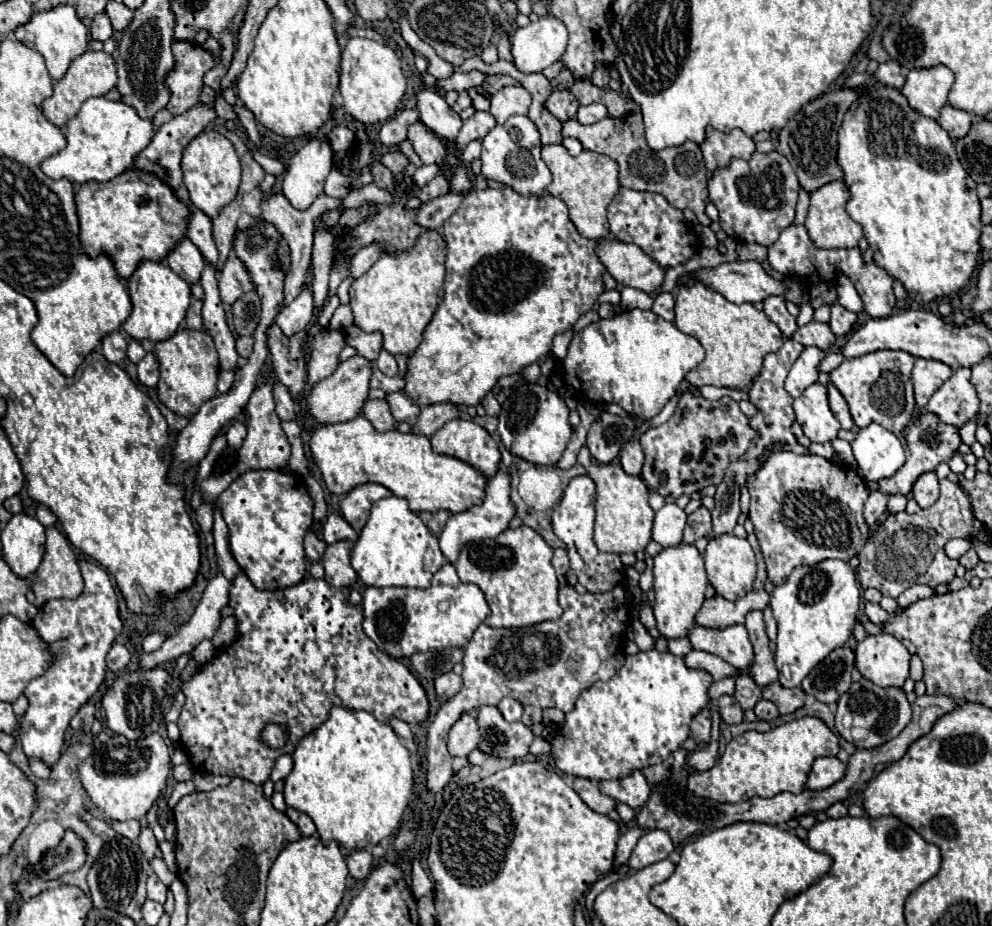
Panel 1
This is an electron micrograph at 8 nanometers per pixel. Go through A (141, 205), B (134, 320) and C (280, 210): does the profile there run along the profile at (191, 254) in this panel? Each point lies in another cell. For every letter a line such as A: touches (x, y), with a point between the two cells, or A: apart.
A: touches (174, 248)
B: touches (177, 273)
C: apart

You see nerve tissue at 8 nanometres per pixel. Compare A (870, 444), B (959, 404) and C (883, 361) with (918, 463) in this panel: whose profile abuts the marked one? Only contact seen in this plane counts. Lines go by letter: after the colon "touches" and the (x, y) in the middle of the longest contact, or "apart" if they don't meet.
A: touches (901, 465)
B: touches (940, 420)
C: touches (908, 424)

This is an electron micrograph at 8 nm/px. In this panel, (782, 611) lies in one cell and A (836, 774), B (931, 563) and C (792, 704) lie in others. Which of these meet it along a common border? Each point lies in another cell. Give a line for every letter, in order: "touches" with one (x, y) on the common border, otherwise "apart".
A: apart
B: touches (857, 581)
C: touches (786, 686)

